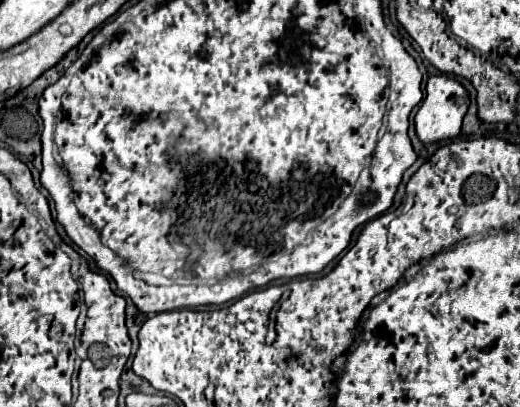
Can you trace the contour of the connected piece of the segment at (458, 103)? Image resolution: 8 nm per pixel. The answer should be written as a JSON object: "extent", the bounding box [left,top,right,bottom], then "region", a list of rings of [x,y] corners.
{"extent":[415,76,469,144],"region":[[[431,76],[427,80],[427,98],[423,100],[421,108],[415,114],[415,130],[421,142],[429,144],[429,142],[441,142],[441,140],[451,140],[457,138],[461,132],[461,122],[463,116],[469,108],[469,92],[455,80],[449,76]]]}

